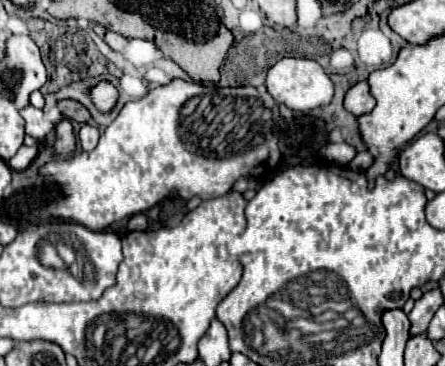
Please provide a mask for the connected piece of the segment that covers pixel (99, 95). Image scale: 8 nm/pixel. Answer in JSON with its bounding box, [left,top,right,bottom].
[90,82,118,112]

